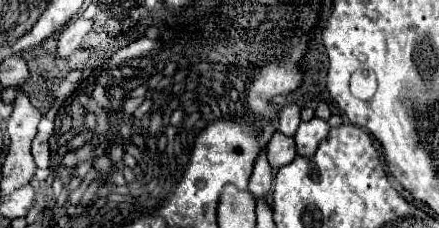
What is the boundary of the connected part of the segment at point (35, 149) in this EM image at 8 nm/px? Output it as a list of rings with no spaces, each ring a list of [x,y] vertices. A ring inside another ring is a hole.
[[[38,133],[32,141],[32,155],[40,169],[46,169],[50,165],[50,147],[48,147],[48,135]]]

